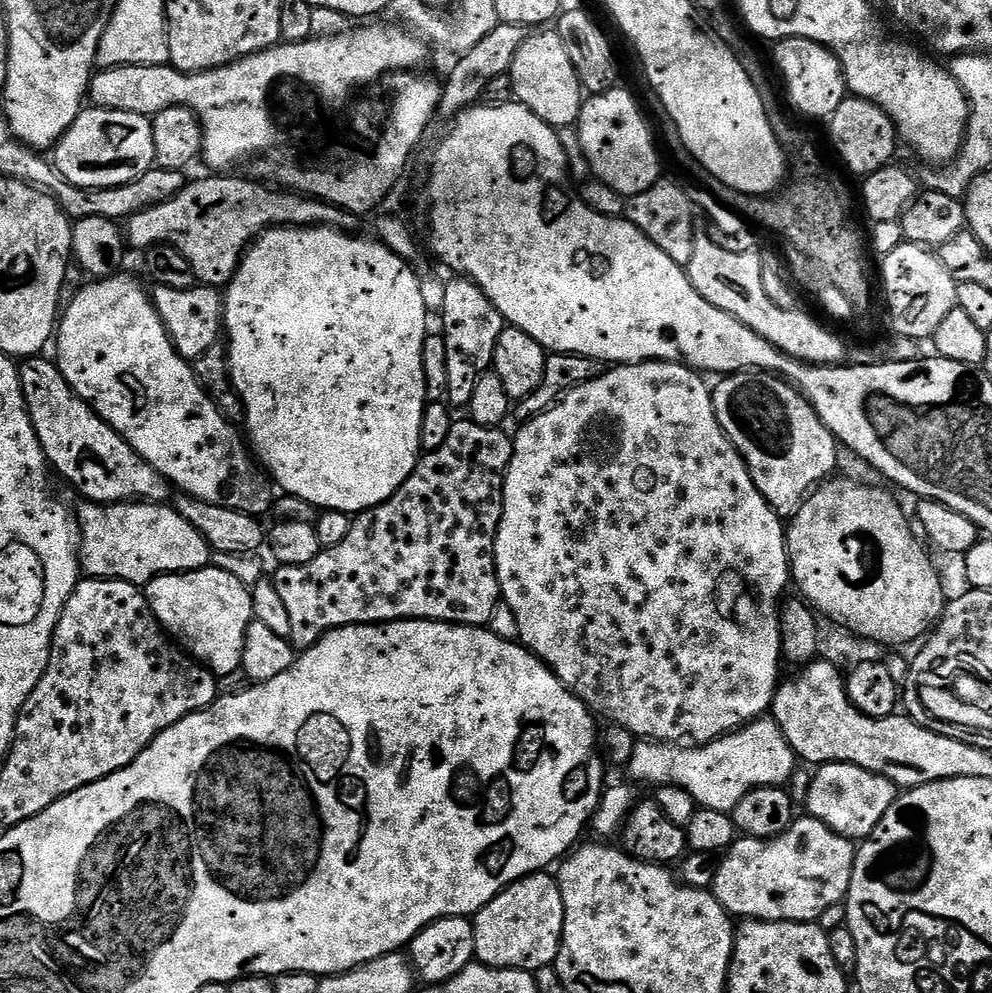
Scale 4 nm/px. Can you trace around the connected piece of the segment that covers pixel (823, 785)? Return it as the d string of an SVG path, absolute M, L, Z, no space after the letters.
M825 764L815 769L816 777L808 788L807 815L820 820L830 830L847 836L853 842L867 840L876 829L878 822L894 806L898 789L886 778L870 770L862 770L853 764Z

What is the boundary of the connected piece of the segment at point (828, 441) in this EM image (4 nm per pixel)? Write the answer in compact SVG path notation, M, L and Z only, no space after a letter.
M755 370L738 372L723 377L719 382L720 385L712 388L712 405L722 430L728 435L728 441L740 452L750 470L750 478L754 478L754 486L758 486L777 516L795 516L809 493L835 473L832 471L836 468L836 437L822 422L822 418L818 418L811 402L779 374Z

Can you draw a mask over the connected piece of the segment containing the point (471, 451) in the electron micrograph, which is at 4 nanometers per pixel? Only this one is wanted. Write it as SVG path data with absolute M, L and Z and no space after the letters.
M471 418L457 419L453 423L450 434L446 438L446 442L442 442L442 446L438 446L438 450L433 452L424 452L420 459L416 461L416 469L410 474L410 478L406 478L406 482L396 493L386 502L382 502L377 508L368 508L364 512L359 513L353 519L350 526L350 534L346 534L346 538L342 538L342 542L338 542L338 546L326 548L320 551L318 558L314 558L314 562L306 562L302 566L290 566L289 564L277 567L276 573L270 576L272 585L278 590L278 595L282 597L282 602L286 606L286 611L290 617L290 643L293 649L303 650L314 646L326 633L332 632L335 628L345 628L351 624L389 624L392 620L437 620L443 624L470 624L473 626L488 626L491 625L492 615L496 609L496 605L501 603L500 583L498 582L498 574L496 573L496 535L500 529L500 519L504 513L504 476L508 473L508 463L512 457L512 440L500 428L487 428L486 426L478 426Z

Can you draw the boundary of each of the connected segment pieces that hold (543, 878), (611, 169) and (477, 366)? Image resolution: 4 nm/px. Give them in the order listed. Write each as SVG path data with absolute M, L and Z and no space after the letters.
M547 871L533 872L531 876L523 876L520 880L515 880L510 887L503 888L489 904L482 906L480 911L475 913L472 929L475 959L481 964L491 968L516 968L519 972L533 974L540 968L553 967L558 958L564 929L562 894L559 886L556 885L555 875Z
M623 86L589 95L580 108L578 127L582 150L586 150L593 177L606 182L606 186L618 190L625 198L650 190L650 186L661 179L652 132L635 98Z
M452 278L446 283L446 302L442 313L444 329L442 335L446 342L446 397L453 409L467 409L470 397L474 394L474 382L492 367L494 346L505 328L502 314L486 298L486 294L473 280Z

